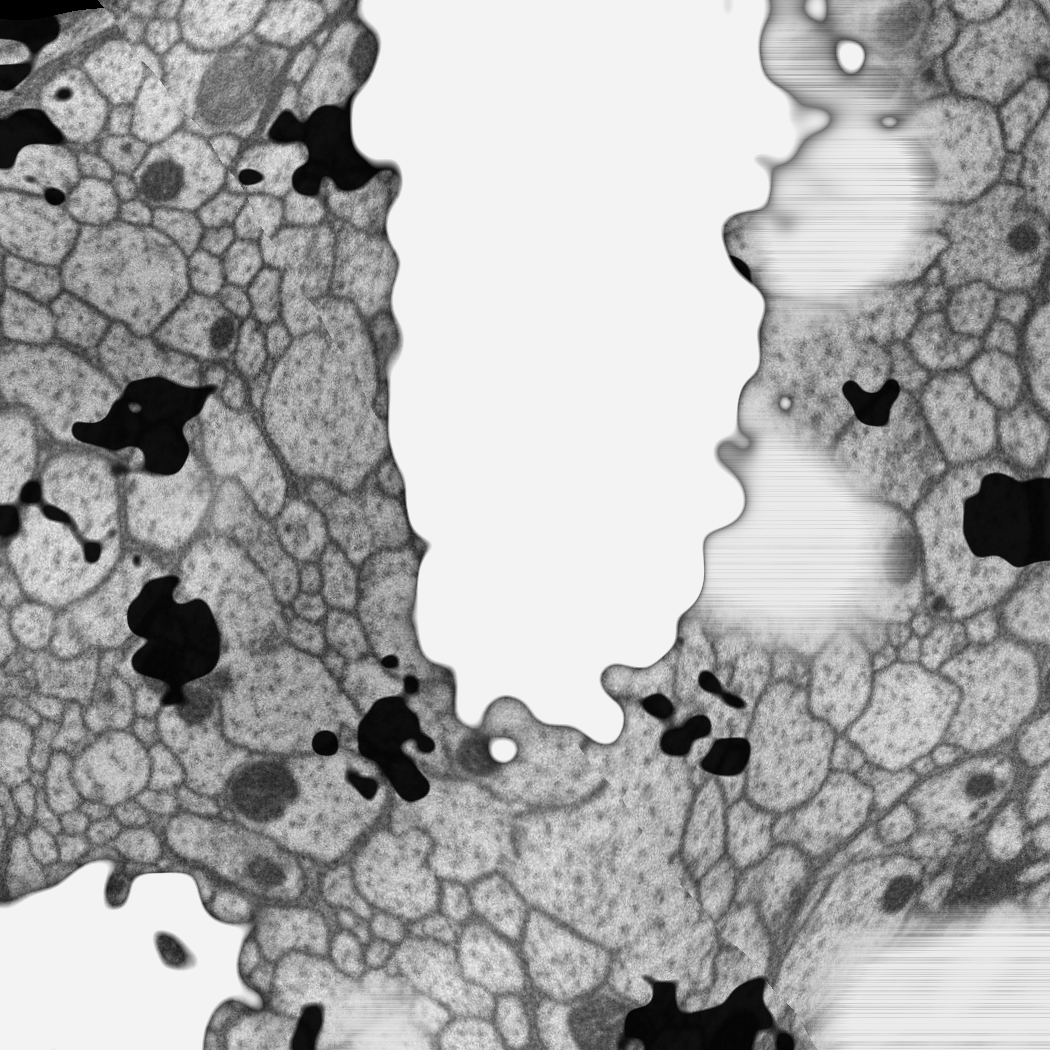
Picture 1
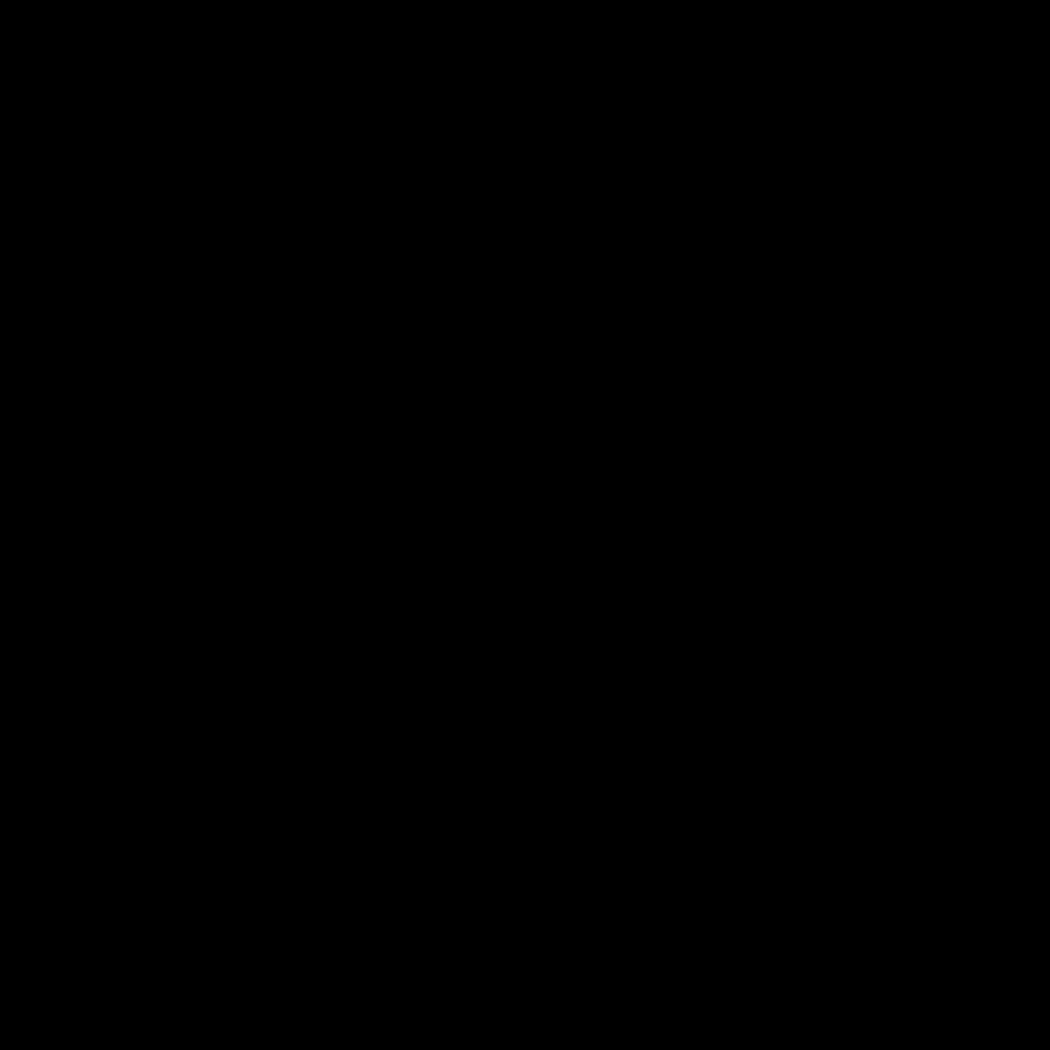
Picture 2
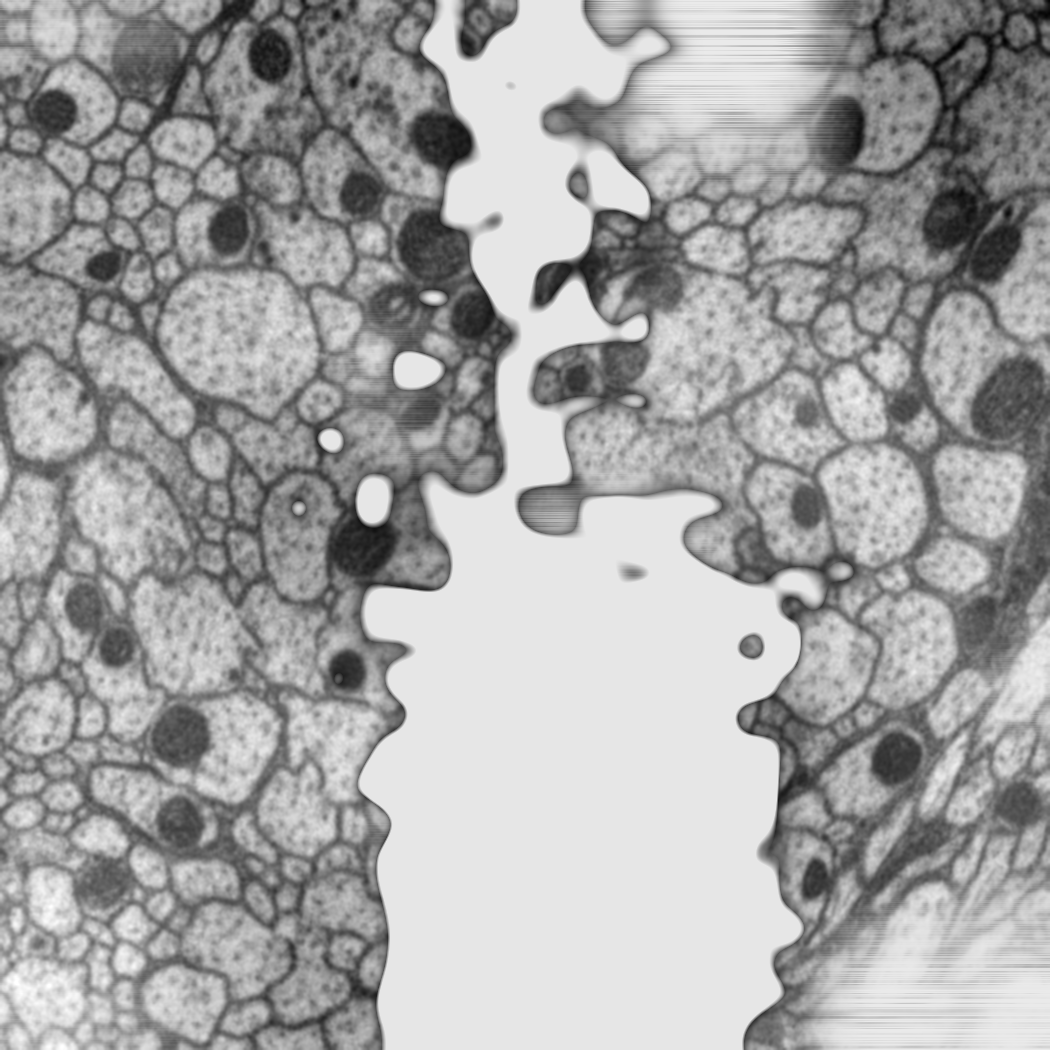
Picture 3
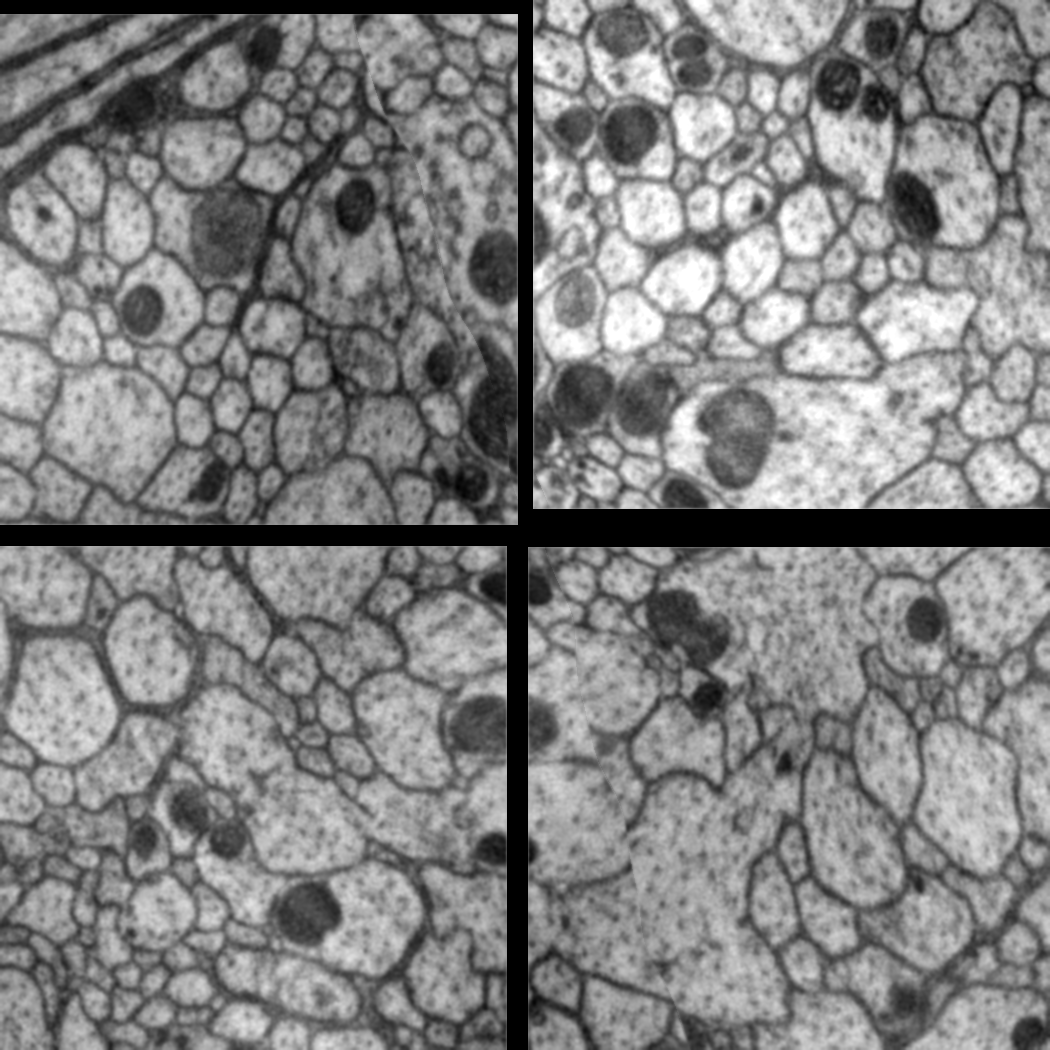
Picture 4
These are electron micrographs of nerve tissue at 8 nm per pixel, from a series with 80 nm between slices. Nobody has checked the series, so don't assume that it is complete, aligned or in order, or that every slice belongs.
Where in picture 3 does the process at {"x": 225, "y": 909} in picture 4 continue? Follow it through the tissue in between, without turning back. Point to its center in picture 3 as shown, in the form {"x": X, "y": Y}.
{"x": 92, "y": 724}

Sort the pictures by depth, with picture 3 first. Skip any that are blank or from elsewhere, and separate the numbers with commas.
3, 1, 4

